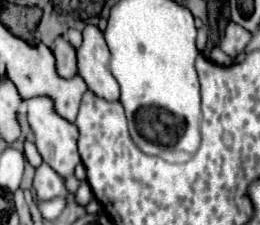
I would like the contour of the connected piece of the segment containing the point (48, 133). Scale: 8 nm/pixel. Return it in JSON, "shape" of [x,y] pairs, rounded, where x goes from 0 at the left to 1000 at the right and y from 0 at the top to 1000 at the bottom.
{"shape":[[[131,431],[131,440],[108,440],[100,458],[108,458],[108,547],[131,591],[131,644],[146,653],[169,724],[185,724],[246,796],[254,849],[285,858],[312,818],[285,787],[285,751],[308,724],[308,689],[292,653],[292,627],[300,627],[292,556],[246,538],[238,520],[215,520],[215,502],[200,502],[200,449],[185,449],[185,431]]]}

